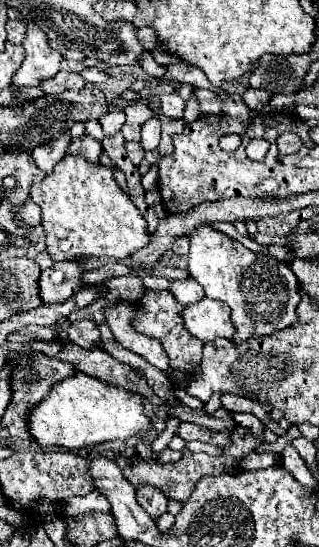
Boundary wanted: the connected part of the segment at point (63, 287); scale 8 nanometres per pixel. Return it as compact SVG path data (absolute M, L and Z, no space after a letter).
M65 261L45 269L39 279L43 303L61 303L73 297L83 287L81 277L85 271L81 261Z

